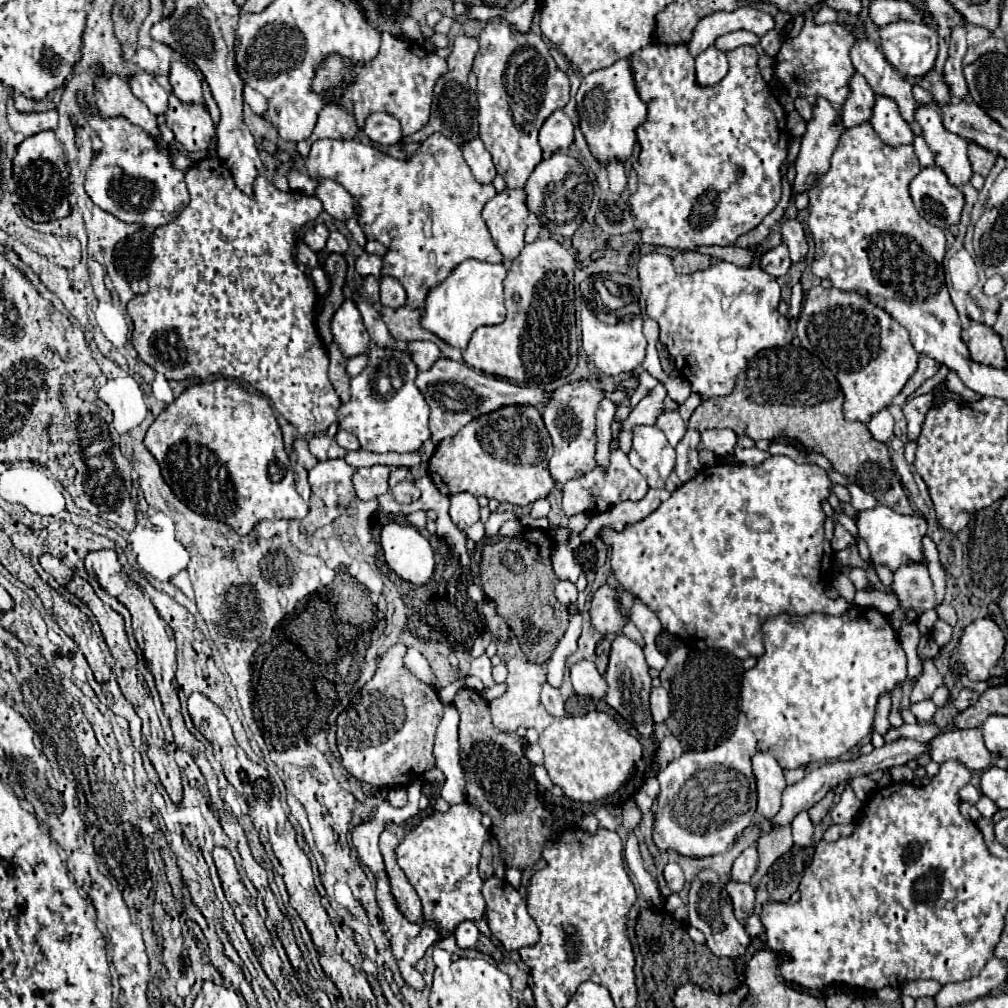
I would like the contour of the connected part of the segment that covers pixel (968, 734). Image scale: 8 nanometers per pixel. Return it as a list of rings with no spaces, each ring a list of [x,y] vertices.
[[[952,729],[936,735],[926,743],[928,755],[936,763],[948,759],[962,761],[970,771],[982,771],[990,765],[992,755],[984,745],[980,729]]]

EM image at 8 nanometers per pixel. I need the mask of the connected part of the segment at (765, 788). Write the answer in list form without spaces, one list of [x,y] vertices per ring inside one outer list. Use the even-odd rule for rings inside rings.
[[[758,751],[752,757],[752,771],[756,775],[758,813],[764,817],[772,817],[776,815],[776,811],[780,811],[780,795],[786,787],[782,767],[776,763],[772,753]]]

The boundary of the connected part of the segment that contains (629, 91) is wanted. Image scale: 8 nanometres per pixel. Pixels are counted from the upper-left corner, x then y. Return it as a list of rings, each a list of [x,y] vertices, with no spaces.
[[[620,59],[608,69],[588,73],[580,83],[576,103],[578,103],[576,111],[580,117],[580,129],[598,163],[600,165],[608,165],[610,161],[624,163],[632,155],[636,143],[636,129],[644,123],[648,113],[646,105],[638,97],[636,87],[632,83],[630,59]]]

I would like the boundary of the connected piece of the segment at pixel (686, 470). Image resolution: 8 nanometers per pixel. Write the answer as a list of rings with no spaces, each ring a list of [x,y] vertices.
[[[688,429],[684,439],[676,445],[676,473],[682,483],[696,477],[696,473],[702,467],[698,463],[698,449],[696,449],[698,443],[700,443],[700,433],[694,429]]]

